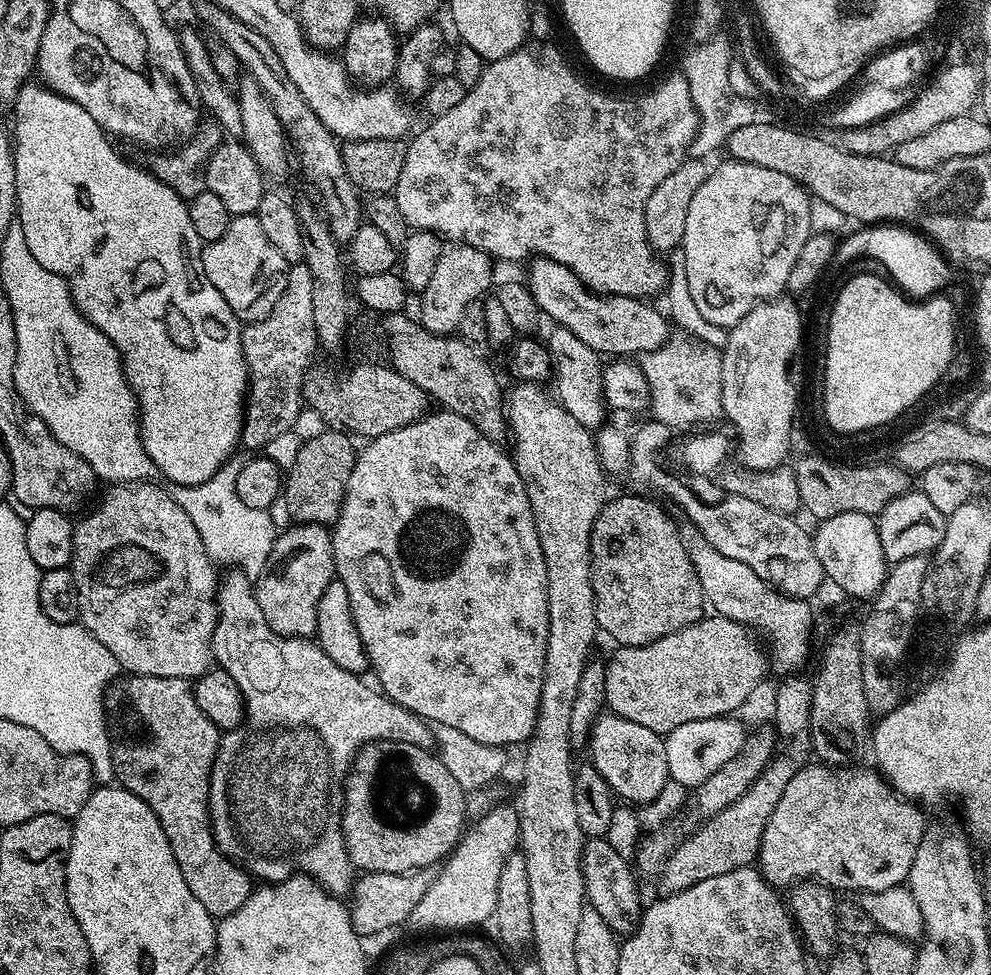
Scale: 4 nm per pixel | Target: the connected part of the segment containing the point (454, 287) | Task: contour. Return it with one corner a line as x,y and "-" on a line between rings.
469,244
448,246
441,251
438,266
434,266
434,278
419,293
418,319
423,328
439,336
455,333
462,322
462,313
470,302
480,300
492,284
494,261
482,250

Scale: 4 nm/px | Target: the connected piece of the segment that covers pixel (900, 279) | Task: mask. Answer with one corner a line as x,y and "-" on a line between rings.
871,225
858,228
858,231
852,233
844,240
840,240
837,245
836,253
833,256
833,265
846,266
854,260
858,260
866,255
882,264
886,270
885,273
891,278
891,281
905,295
916,300
929,299
930,297
941,293
951,278
953,269
944,254
927,237
913,229
905,228
903,225

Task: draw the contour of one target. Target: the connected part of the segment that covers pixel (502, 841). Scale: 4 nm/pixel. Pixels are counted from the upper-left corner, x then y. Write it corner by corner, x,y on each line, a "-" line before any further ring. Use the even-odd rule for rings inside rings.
504,802
497,803
487,813
475,821
476,825
469,827
461,837
459,844
452,849
447,860
439,869
437,878
430,886
422,900
418,902
406,921
407,927
416,932
428,932
437,928
437,933
444,934
447,928
452,930
472,930
475,924
484,924
493,919
498,902
498,874
502,874
502,866
506,866
506,858
517,851
520,843
520,814
515,807
507,808

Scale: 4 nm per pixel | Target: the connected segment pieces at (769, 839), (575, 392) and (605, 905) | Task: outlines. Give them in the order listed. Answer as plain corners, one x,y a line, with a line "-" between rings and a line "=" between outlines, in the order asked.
812,762
790,778
774,814
770,814
770,822
766,822
766,830
762,830
758,871
773,888
788,890
799,881
820,881
837,893
859,894
890,890
907,881
926,831
925,811
895,792
879,771
862,767
835,768
=
556,326
553,332
546,336
546,343
550,350
552,359
552,373
554,375
555,395
560,404
571,414
582,426
589,430
599,430
605,427
604,420
610,415
610,409
604,399
604,370
600,353
590,350
582,338
570,334
570,330
=
593,836
584,841
582,874
584,875
584,895
587,903
596,908
598,914
602,914
602,918
606,918
606,926
610,926
610,930
615,932
617,937
631,936
640,925
645,905
640,904
640,888
636,885
638,876
629,857
618,854
618,850
610,846
607,838

